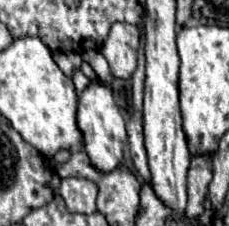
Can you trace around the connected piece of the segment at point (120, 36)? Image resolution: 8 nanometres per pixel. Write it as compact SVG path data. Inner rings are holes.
M115 22L101 48L115 78L131 78L137 66L139 28L125 22Z

